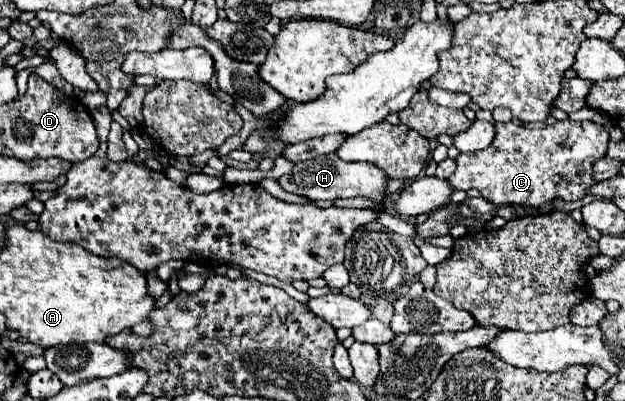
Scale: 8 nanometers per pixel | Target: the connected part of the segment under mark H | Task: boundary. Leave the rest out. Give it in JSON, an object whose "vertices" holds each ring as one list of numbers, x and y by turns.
{"vertices":[[327,154,323,158,313,158,307,162,297,162,291,170,291,174,281,176,277,184,291,194,299,194,311,200,335,200,335,198,355,198,355,196,367,196,373,198,375,202,385,200,385,186,387,178,383,172,367,162,343,162,335,154]]}

